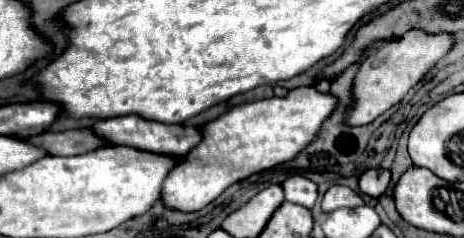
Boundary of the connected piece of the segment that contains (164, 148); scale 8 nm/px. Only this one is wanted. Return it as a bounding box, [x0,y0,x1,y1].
[89,115,201,157]

